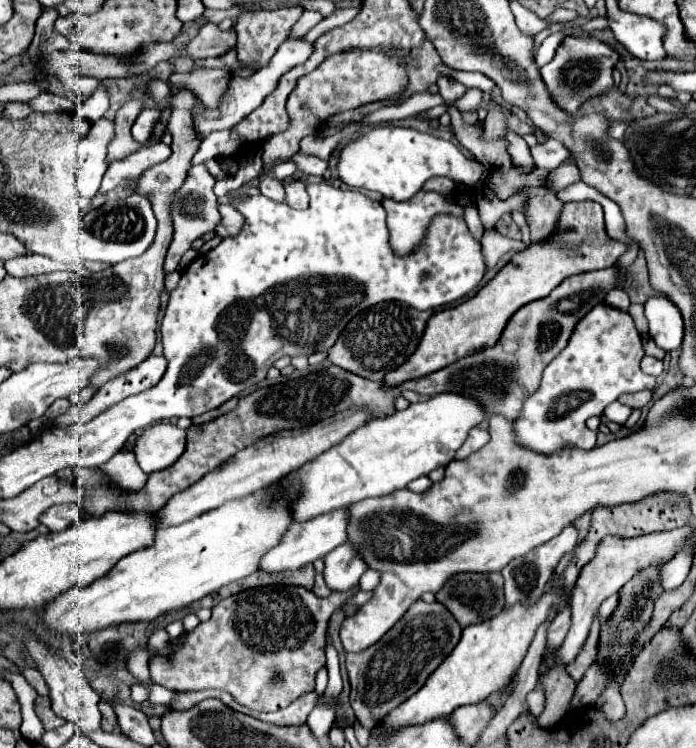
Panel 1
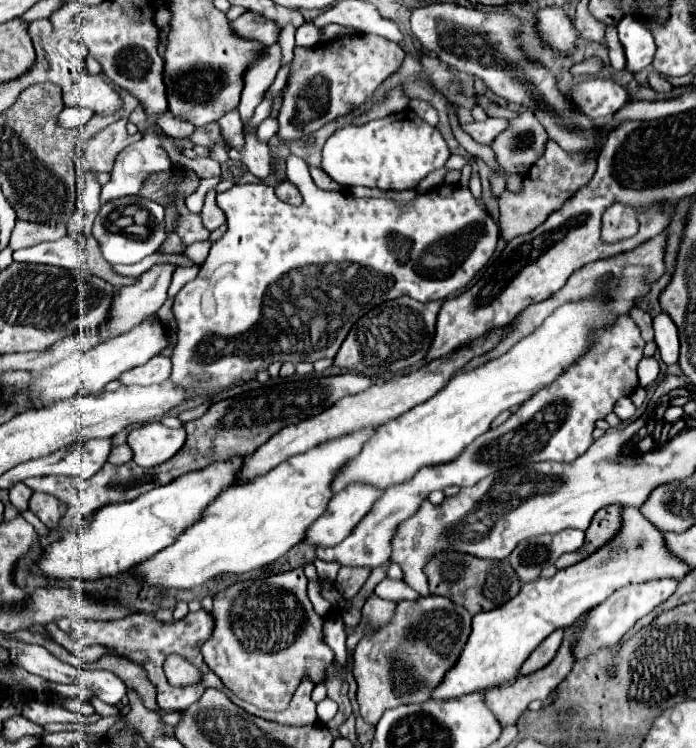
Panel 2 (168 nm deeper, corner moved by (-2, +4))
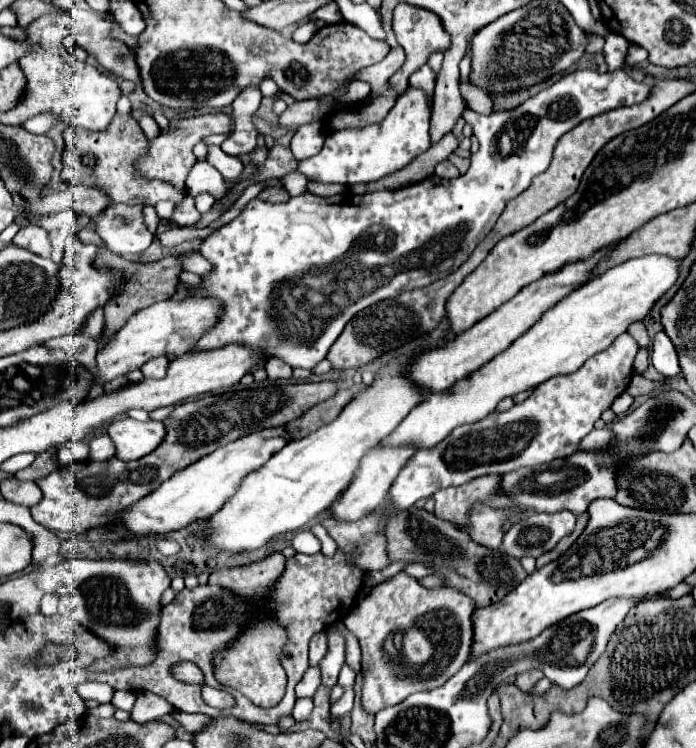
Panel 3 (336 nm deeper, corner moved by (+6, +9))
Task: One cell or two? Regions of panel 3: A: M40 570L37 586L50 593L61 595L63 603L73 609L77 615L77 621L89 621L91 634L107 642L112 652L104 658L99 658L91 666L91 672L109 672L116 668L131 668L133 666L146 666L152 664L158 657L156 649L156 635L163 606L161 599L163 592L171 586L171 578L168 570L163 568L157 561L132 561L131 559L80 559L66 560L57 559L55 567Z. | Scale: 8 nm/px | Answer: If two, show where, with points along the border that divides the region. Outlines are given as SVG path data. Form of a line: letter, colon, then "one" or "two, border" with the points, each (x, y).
A: one

